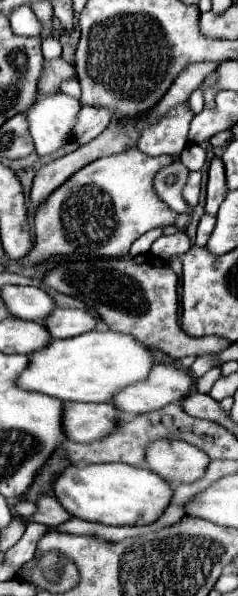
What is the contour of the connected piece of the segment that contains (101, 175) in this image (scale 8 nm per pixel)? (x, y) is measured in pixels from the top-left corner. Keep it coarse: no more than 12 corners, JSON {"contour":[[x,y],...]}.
{"contour":[[129,148],[77,170],[35,214],[19,264],[111,260],[177,214]]}

